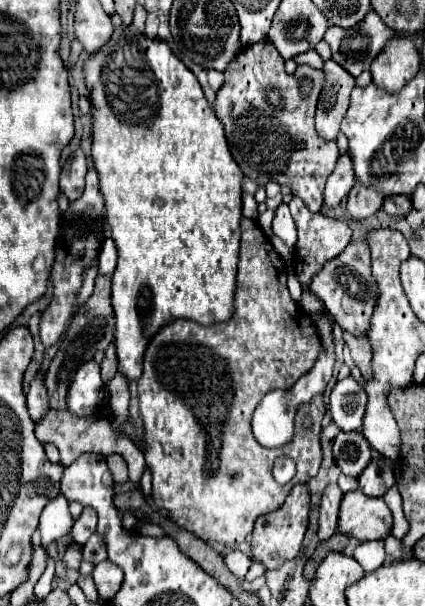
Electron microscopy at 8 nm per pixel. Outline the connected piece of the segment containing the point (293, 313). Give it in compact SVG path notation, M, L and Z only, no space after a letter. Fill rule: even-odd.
M242 219L240 223L240 229L242 229L242 241L240 241L240 261L238 261L238 275L236 275L236 291L234 291L234 315L224 321L224 323L214 323L210 327L202 327L194 321L188 321L188 319L174 319L172 323L166 323L150 341L150 345L146 347L144 351L144 371L142 371L142 377L138 381L138 401L140 401L140 417L144 421L144 459L146 459L146 465L150 467L152 471L152 499L154 503L160 507L160 509L166 509L172 517L174 523L178 523L180 527L184 527L186 531L194 533L196 537L200 539L214 539L218 543L224 543L226 547L234 547L238 543L242 543L246 539L246 535L252 531L252 525L256 521L258 515L262 513L270 513L278 507L282 507L286 495L290 493L290 489L296 485L296 483L306 483L310 477L314 477L320 469L320 463L322 463L322 451L320 451L320 421L324 417L324 401L322 397L316 397L314 401L314 411L312 411L312 417L314 417L314 425L312 427L304 427L304 425L298 425L298 441L294 441L294 451L268 451L266 447L262 447L254 435L252 435L252 427L250 427L250 421L252 421L252 413L256 409L256 405L260 403L260 399L272 391L272 389L290 389L304 373L308 373L308 369L312 369L314 361L316 361L316 355L320 353L320 341L318 341L318 335L316 331L312 329L312 323L308 319L308 315L290 299L290 293L288 293L288 287L286 287L286 263L284 259L276 253L276 249L270 245L268 237L266 237L266 243L264 243L264 231L260 229L260 225L254 221L254 219ZM280 455L288 455L294 459L296 463L296 475L292 477L290 483L286 485L280 485L274 481L272 477L272 465L276 461L276 457Z

